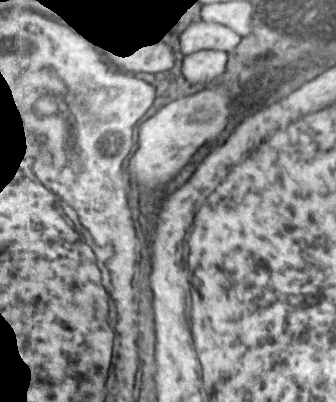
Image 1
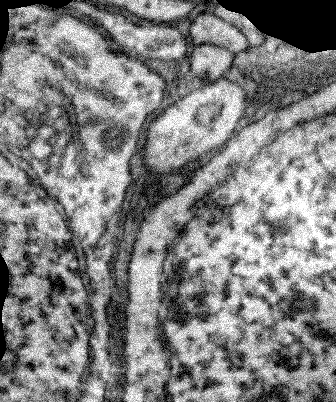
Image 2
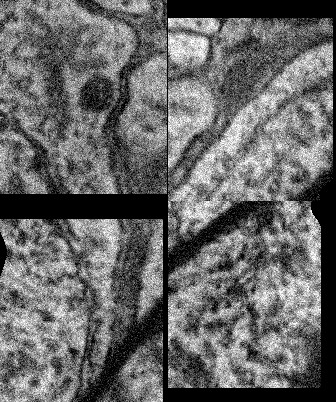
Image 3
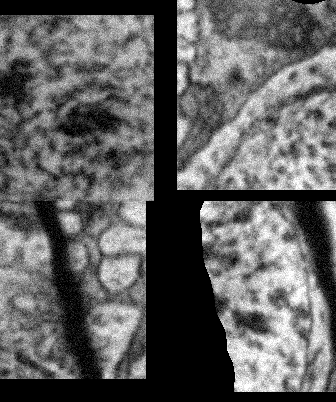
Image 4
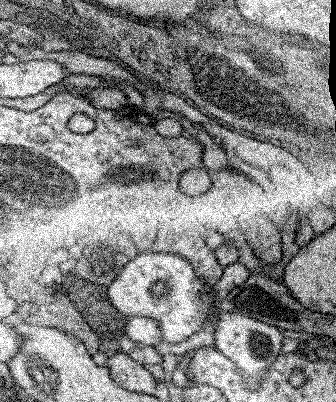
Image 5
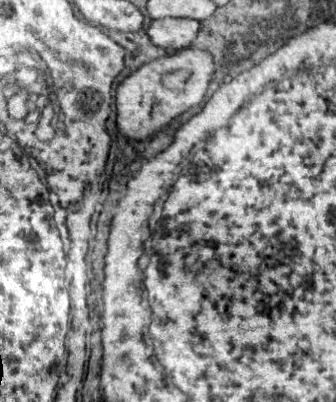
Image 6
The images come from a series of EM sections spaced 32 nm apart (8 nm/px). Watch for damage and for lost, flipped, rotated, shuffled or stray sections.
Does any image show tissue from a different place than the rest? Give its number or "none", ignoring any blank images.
5

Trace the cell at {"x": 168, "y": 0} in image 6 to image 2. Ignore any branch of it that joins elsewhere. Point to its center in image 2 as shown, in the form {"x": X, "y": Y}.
{"x": 209, "y": 28}

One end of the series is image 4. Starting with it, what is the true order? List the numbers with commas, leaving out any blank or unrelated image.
4, 3, 1, 6, 2

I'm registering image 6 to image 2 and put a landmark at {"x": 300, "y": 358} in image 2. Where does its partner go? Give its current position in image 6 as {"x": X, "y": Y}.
{"x": 281, "y": 309}

